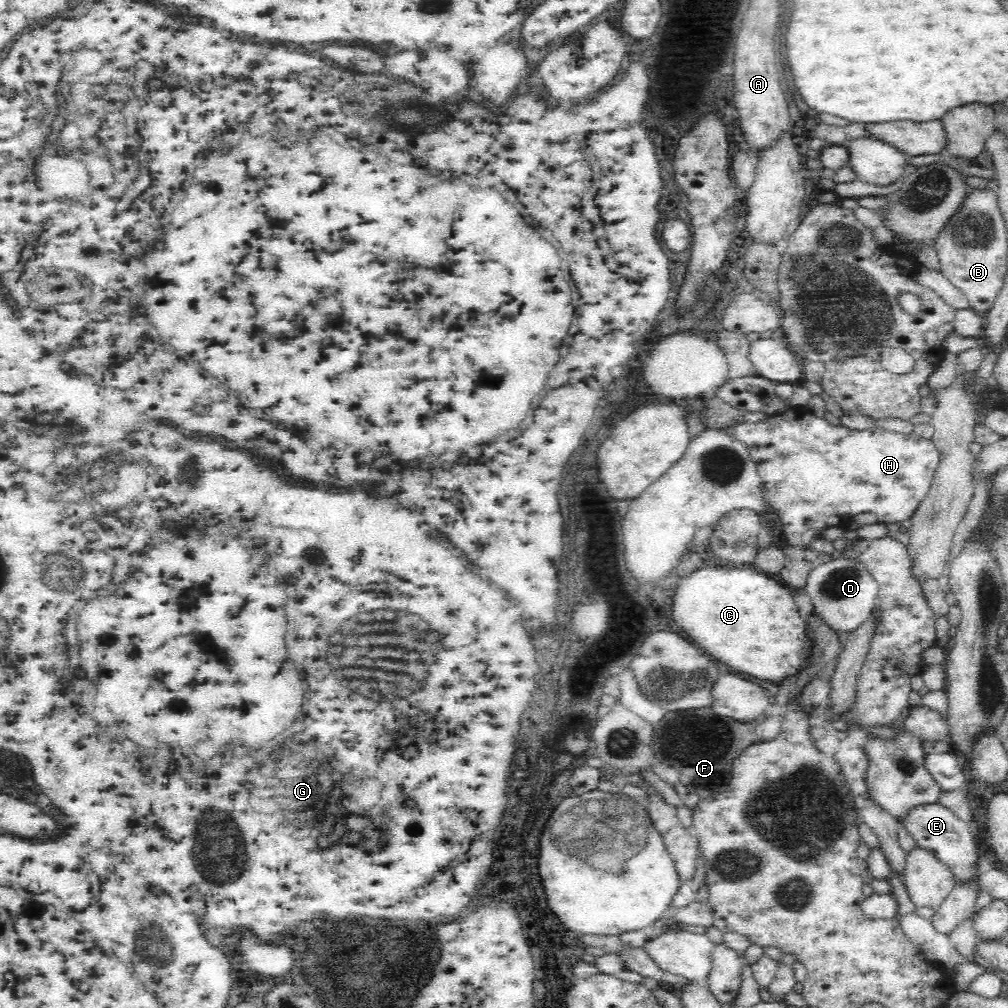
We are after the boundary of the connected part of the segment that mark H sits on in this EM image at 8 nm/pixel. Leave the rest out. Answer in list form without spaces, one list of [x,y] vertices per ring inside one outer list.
[[[797,408],[784,415],[767,417],[755,424],[745,422],[735,427],[726,427],[726,431],[748,445],[762,479],[765,503],[770,504],[780,517],[785,544],[792,546],[808,547],[825,528],[838,527],[840,522],[864,512],[875,514],[877,521],[884,524],[911,520],[918,516],[918,508],[928,496],[939,465],[939,450],[934,442],[914,432],[900,433],[880,426],[862,431],[842,425],[832,426],[824,417]]]

